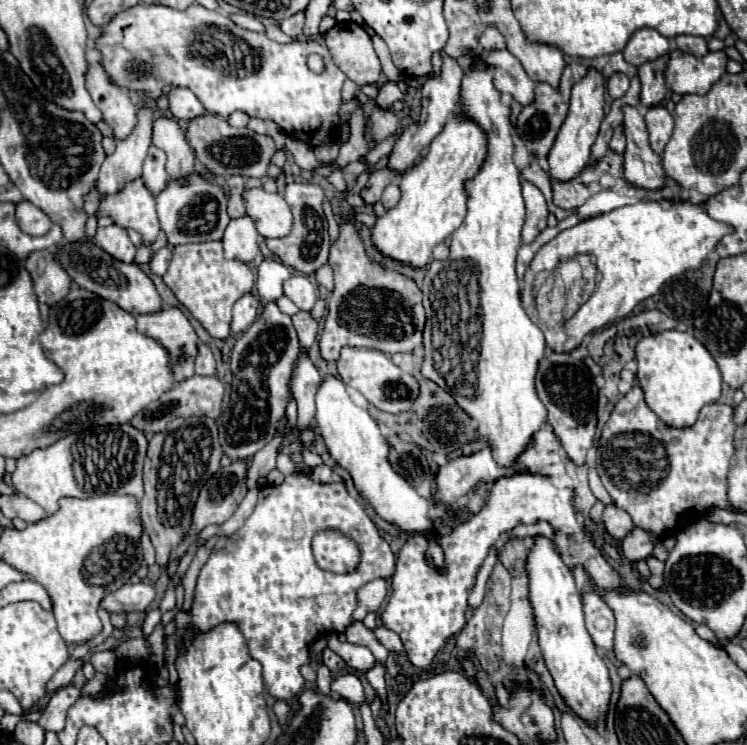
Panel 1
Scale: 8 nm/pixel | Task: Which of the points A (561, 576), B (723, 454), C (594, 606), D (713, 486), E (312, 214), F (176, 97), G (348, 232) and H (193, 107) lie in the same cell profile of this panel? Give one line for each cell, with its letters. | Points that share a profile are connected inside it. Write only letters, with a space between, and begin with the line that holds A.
A
B D
C
E
F H
G

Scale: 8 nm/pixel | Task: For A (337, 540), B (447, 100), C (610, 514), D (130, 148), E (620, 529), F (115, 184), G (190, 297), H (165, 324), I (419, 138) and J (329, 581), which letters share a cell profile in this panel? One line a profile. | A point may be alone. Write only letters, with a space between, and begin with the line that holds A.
A
B I
C E
D F
G
H
J

